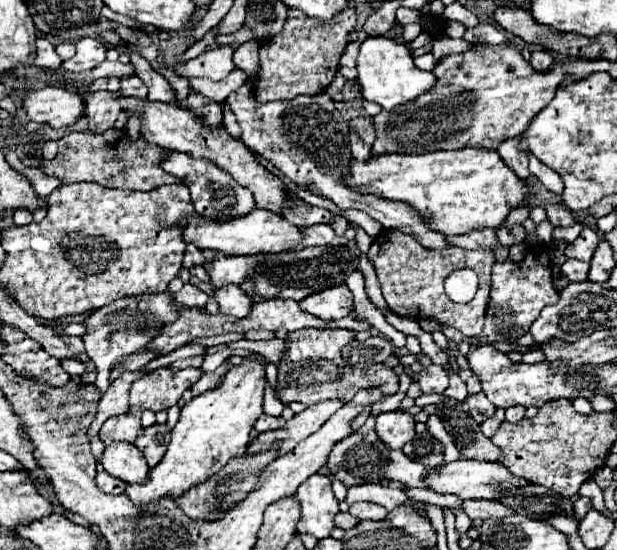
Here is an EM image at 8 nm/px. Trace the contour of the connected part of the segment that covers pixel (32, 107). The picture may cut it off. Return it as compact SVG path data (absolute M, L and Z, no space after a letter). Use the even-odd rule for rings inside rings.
M54 85L30 91L24 97L24 109L32 121L48 123L54 129L70 127L86 115L86 103L76 91Z

